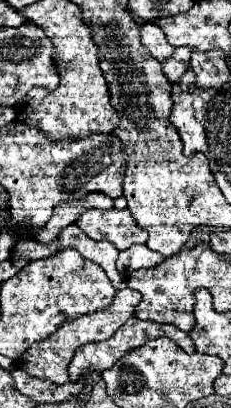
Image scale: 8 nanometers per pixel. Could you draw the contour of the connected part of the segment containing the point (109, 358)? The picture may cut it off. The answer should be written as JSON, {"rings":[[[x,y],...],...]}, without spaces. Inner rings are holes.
{"rings":[[[135,315],[123,325],[123,327],[119,327],[117,331],[115,331],[115,335],[111,335],[109,339],[105,339],[105,341],[99,341],[99,343],[87,343],[87,345],[81,345],[77,351],[75,351],[75,355],[73,355],[73,359],[71,359],[71,363],[69,363],[69,377],[71,377],[71,381],[77,381],[77,377],[81,375],[81,371],[105,371],[107,367],[111,367],[115,361],[119,361],[127,351],[131,351],[133,347],[141,347],[143,343],[147,343],[149,339],[157,339],[157,337],[169,337],[169,339],[173,339],[183,351],[187,351],[187,353],[193,353],[195,351],[195,347],[193,347],[193,343],[191,343],[191,339],[187,337],[187,333],[185,331],[179,331],[179,327],[175,327],[175,325],[167,325],[167,323],[155,323],[155,321],[141,321],[141,319],[137,319]]]}

